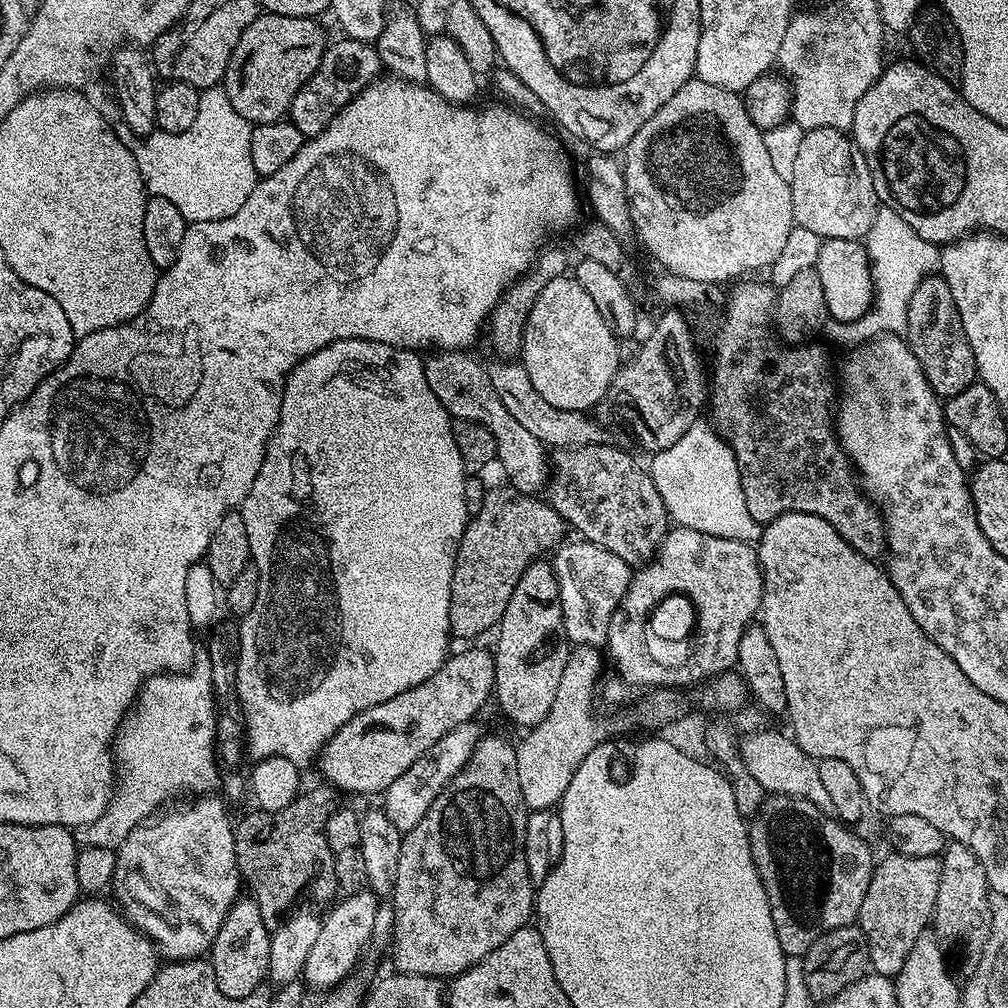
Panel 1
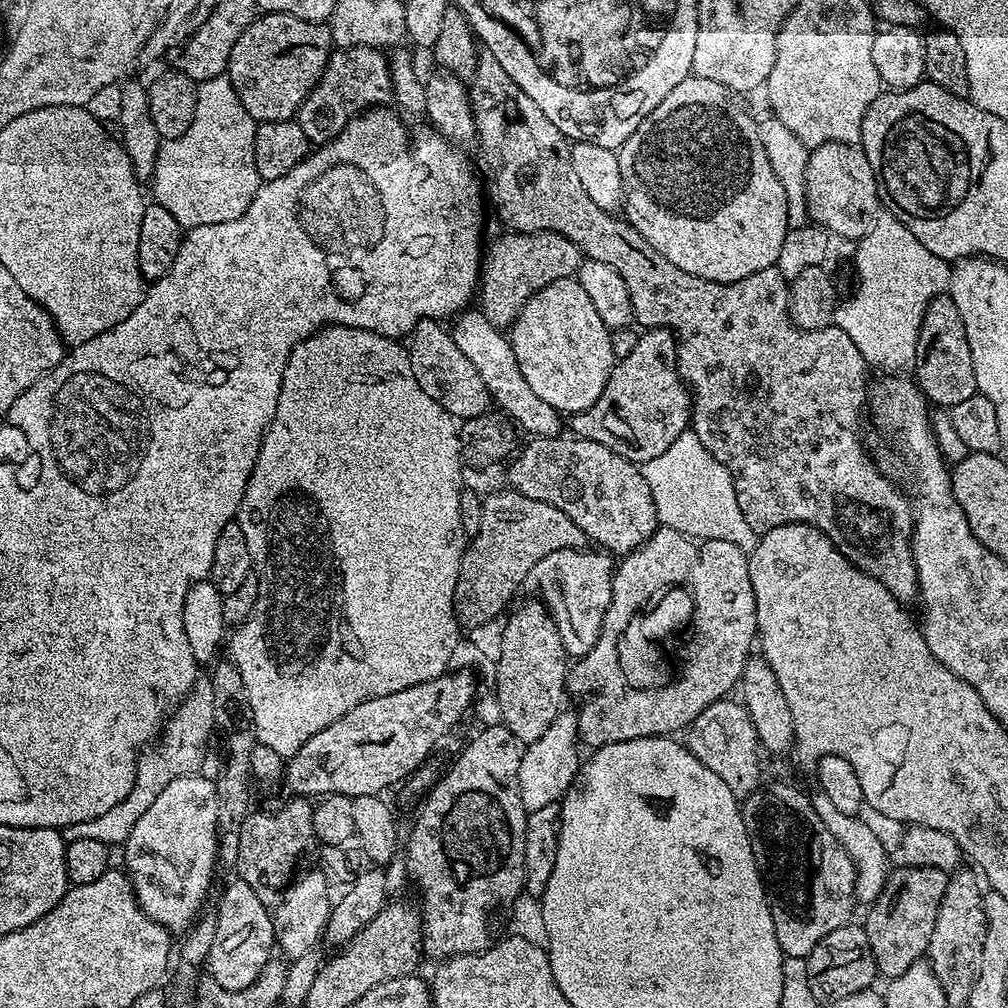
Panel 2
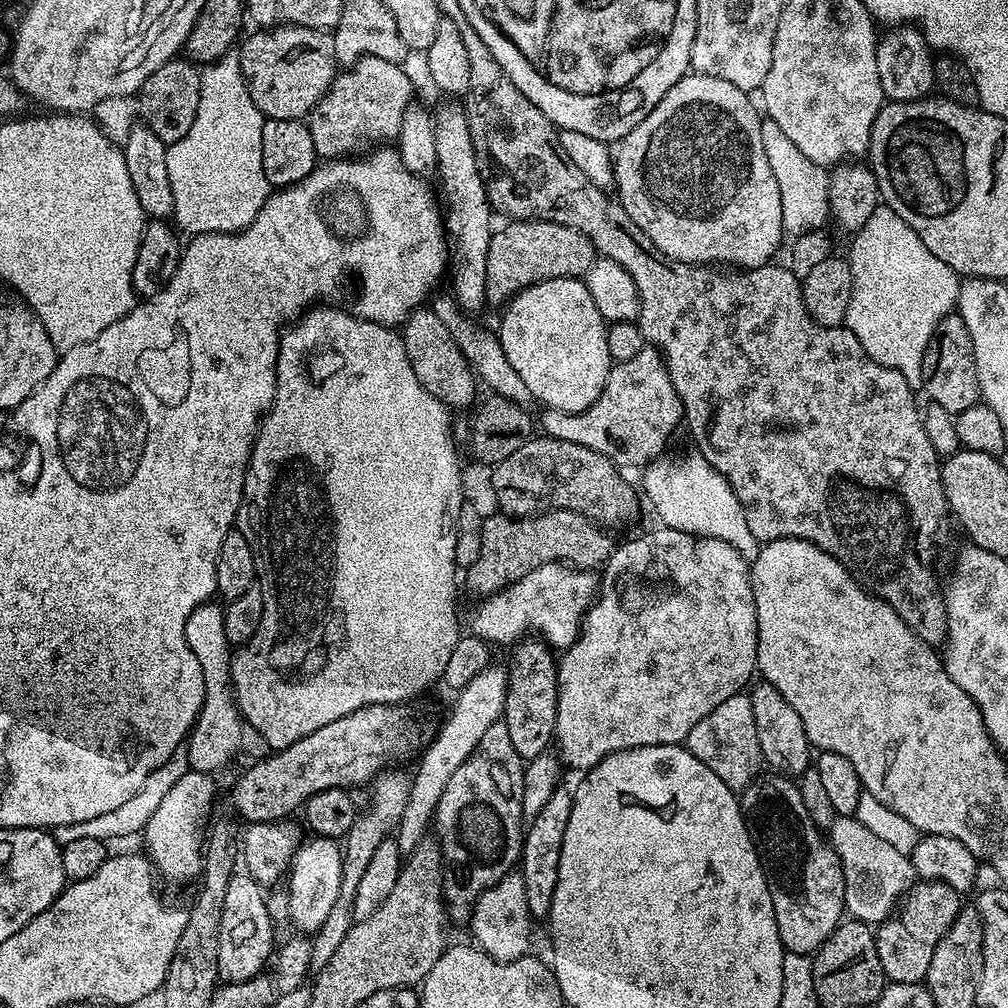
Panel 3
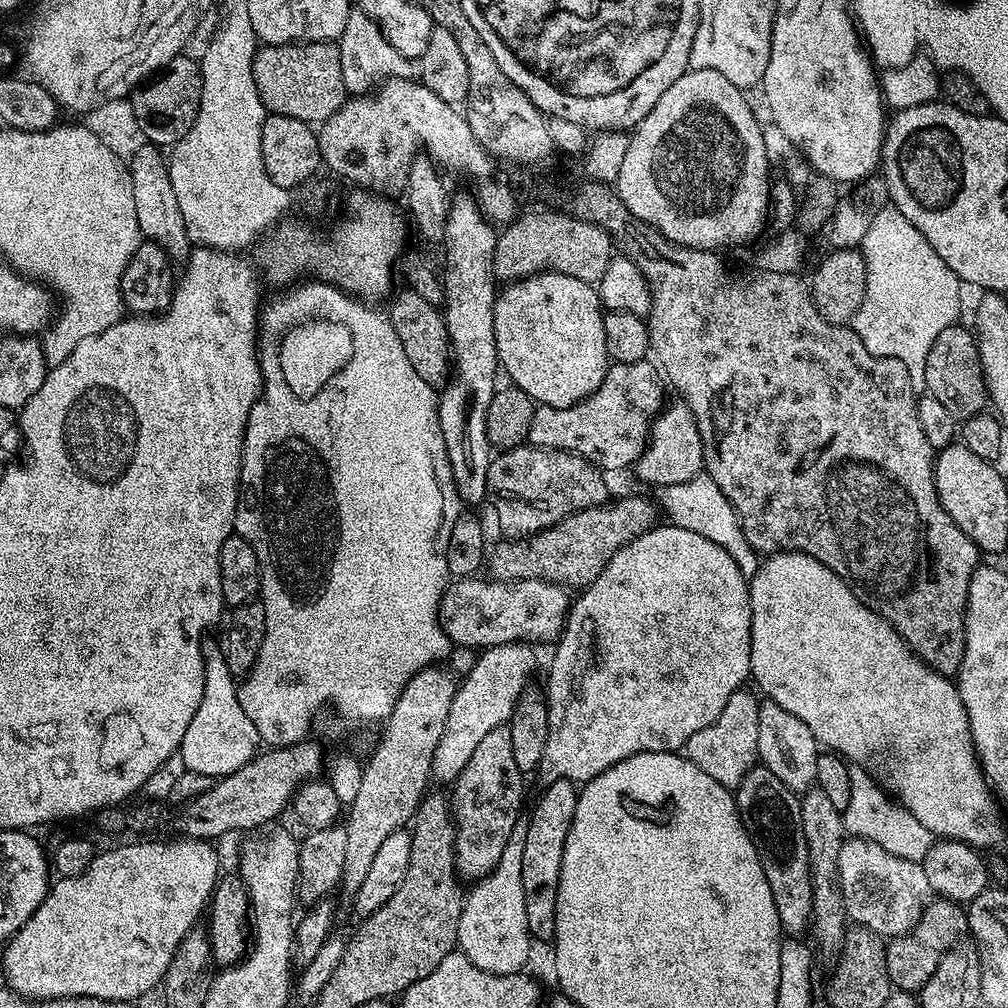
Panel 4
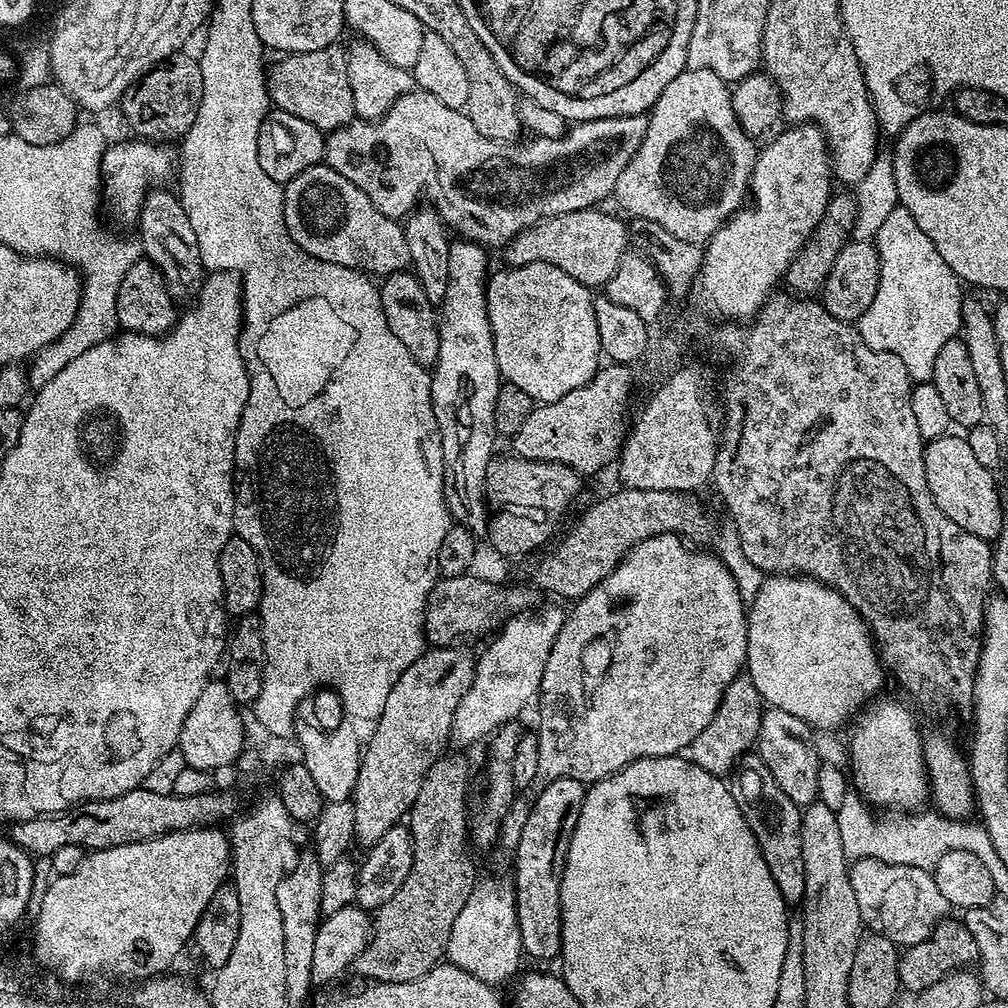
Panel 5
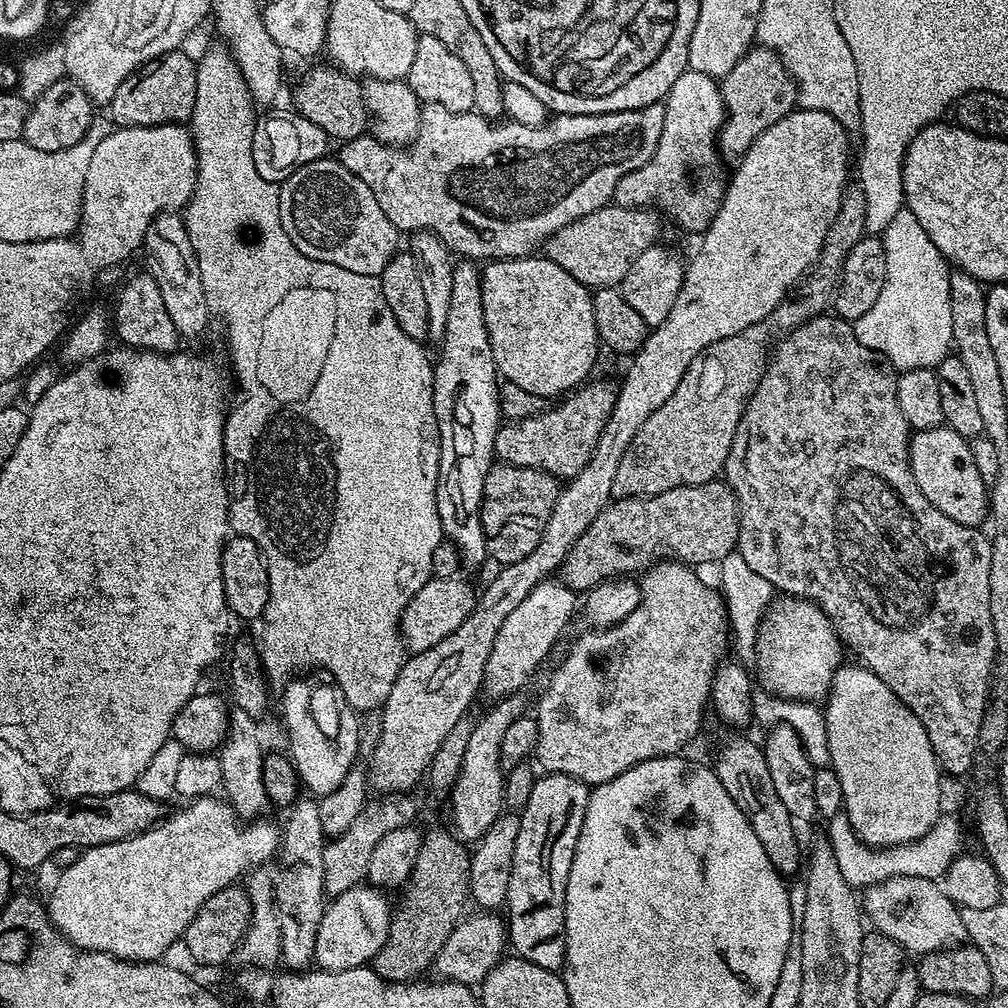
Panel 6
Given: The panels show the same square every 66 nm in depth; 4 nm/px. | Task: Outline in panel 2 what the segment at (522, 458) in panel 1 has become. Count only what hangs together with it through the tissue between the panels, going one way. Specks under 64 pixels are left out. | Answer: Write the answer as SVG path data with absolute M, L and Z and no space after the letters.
M423 320L410 333L406 347L410 370L418 386L422 386L422 390L426 390L426 394L430 394L430 398L434 398L434 402L441 404L457 421L478 418L493 407L492 396L487 392L474 363L455 345L451 331L443 323Z

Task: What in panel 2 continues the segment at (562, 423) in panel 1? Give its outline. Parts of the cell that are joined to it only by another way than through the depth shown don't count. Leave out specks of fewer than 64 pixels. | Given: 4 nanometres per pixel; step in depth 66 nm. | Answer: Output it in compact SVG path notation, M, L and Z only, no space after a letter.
M467 308L456 314L451 321L450 331L455 345L474 363L474 368L481 375L493 403L503 415L512 420L523 433L526 431L527 435L534 438L554 437L561 433L561 413L548 402L543 402L538 394L534 394L518 367L511 339L501 329L491 326L478 308Z

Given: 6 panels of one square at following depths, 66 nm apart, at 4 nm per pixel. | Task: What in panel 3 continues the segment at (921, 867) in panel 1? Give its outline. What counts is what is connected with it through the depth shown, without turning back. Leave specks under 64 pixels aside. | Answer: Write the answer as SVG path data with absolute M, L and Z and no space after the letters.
M920 880L903 897L898 911L875 929L878 962L882 962L885 977L894 984L919 984L930 970L934 946L950 930L962 907L961 893L946 882Z

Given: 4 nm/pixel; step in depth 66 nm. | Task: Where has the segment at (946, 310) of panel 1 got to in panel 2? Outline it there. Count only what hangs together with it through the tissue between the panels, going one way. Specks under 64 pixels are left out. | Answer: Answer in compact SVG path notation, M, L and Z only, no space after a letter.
M936 296L929 302L922 318L916 354L914 379L929 405L951 410L958 406L958 402L977 395L974 358L970 358L970 342L966 342L962 314L958 314L958 306L954 306L951 296Z

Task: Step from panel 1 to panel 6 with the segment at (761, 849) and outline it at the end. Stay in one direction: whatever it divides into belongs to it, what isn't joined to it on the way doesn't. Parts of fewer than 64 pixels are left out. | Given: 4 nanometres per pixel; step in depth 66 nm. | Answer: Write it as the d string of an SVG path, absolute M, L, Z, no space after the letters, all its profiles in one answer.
M732 736L717 750L714 771L716 777L722 782L722 786L726 786L726 794L730 794L730 798L734 798L738 810L742 810L742 814L746 814L746 822L750 822L754 834L758 834L758 842L762 842L762 846L766 850L766 858L770 858L774 870L778 870L785 878L791 878L796 871L799 873L802 868L802 848L800 852L800 844L796 841L797 825L794 823L792 815L786 810L786 806L782 806L782 798L778 798L778 794L774 790L774 781L770 779L770 770L766 766L763 747L757 741L755 744L754 741L747 740L744 736Z

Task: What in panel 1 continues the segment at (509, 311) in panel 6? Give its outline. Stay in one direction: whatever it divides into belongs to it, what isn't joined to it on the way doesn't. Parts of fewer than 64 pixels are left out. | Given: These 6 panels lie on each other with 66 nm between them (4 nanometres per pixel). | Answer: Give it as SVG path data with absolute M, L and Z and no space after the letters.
M571 275L559 276L554 278L554 282L546 282L546 286L542 286L542 294L538 294L530 310L530 318L526 318L522 363L533 382L534 390L538 390L542 398L546 398L558 410L587 413L599 400L601 403L607 397L610 382L622 363L620 340L610 326L606 326L606 321L594 306L594 301L586 295L586 290L582 290L582 286L578 286Z

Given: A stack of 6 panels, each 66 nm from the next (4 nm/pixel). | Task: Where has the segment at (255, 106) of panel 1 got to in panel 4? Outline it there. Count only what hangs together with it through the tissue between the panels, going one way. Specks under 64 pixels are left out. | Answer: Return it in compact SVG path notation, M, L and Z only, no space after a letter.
M323 40L309 44L269 44L252 59L258 94L271 115L298 118L319 126L344 105L346 89L342 78L339 43Z

